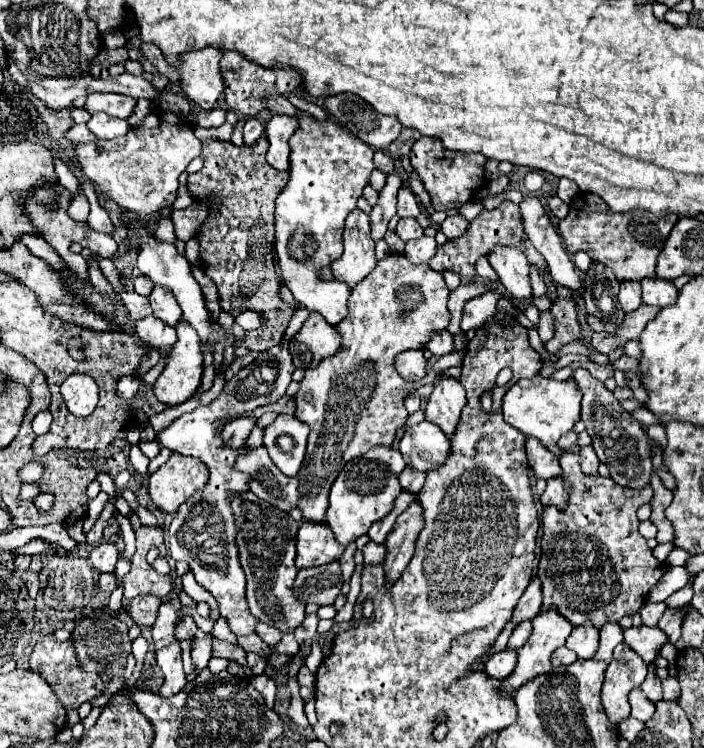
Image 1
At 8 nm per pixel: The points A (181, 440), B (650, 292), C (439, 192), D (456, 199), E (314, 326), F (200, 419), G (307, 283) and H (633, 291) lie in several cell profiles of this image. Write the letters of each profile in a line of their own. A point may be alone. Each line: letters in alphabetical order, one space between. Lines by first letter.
A F
B
C D
E
G
H

